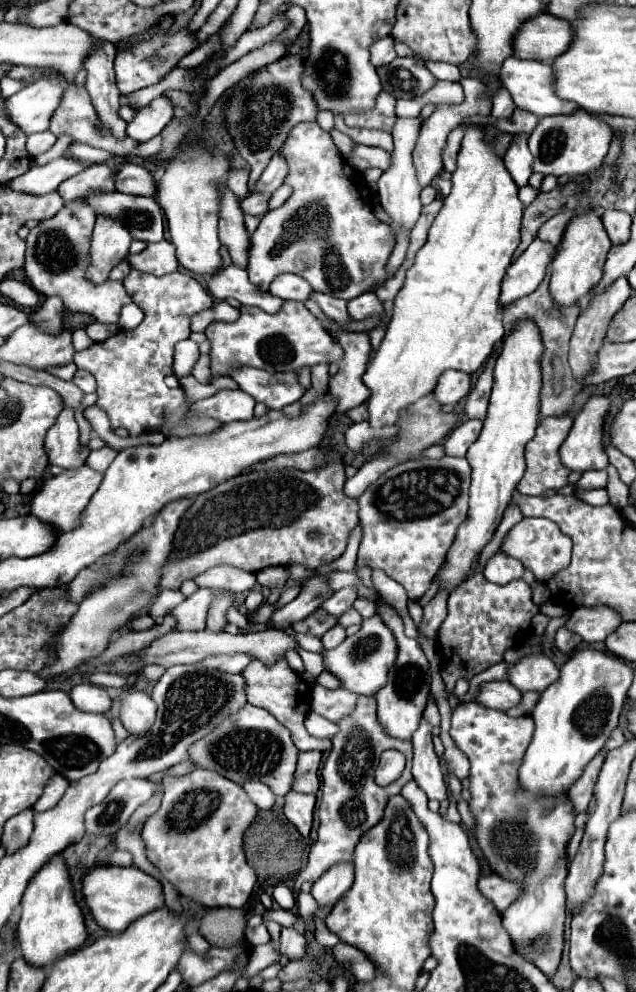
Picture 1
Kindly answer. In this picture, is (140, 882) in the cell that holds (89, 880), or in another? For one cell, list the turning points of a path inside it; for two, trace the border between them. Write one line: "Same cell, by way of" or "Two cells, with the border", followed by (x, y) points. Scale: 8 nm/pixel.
Same cell, by way of (115, 884)

